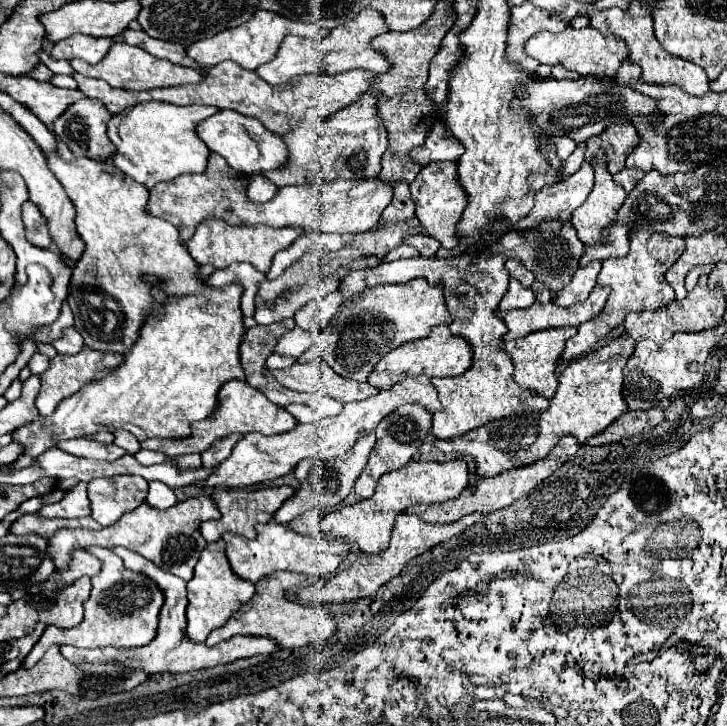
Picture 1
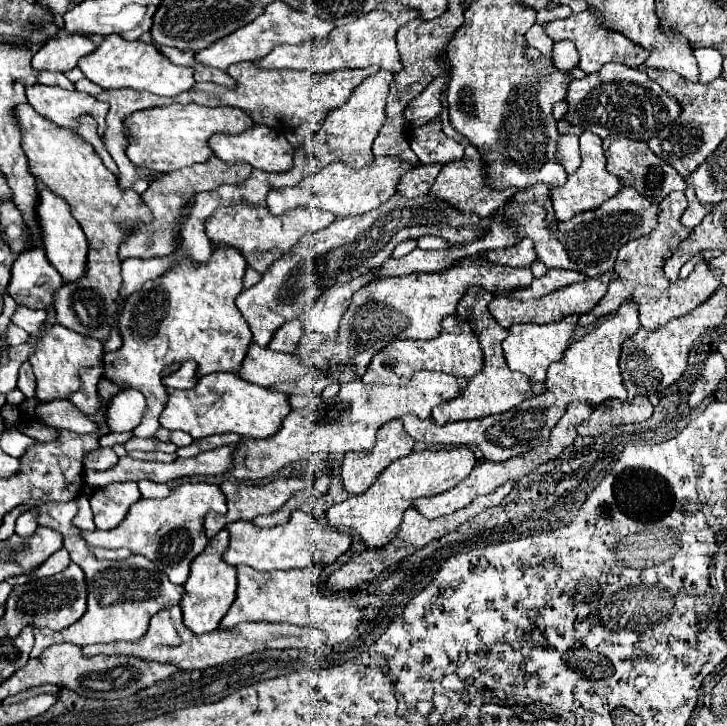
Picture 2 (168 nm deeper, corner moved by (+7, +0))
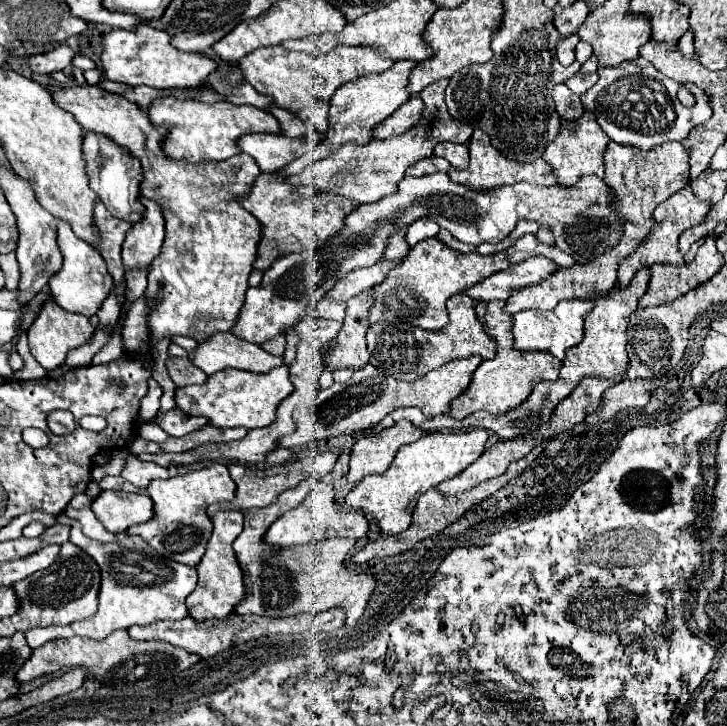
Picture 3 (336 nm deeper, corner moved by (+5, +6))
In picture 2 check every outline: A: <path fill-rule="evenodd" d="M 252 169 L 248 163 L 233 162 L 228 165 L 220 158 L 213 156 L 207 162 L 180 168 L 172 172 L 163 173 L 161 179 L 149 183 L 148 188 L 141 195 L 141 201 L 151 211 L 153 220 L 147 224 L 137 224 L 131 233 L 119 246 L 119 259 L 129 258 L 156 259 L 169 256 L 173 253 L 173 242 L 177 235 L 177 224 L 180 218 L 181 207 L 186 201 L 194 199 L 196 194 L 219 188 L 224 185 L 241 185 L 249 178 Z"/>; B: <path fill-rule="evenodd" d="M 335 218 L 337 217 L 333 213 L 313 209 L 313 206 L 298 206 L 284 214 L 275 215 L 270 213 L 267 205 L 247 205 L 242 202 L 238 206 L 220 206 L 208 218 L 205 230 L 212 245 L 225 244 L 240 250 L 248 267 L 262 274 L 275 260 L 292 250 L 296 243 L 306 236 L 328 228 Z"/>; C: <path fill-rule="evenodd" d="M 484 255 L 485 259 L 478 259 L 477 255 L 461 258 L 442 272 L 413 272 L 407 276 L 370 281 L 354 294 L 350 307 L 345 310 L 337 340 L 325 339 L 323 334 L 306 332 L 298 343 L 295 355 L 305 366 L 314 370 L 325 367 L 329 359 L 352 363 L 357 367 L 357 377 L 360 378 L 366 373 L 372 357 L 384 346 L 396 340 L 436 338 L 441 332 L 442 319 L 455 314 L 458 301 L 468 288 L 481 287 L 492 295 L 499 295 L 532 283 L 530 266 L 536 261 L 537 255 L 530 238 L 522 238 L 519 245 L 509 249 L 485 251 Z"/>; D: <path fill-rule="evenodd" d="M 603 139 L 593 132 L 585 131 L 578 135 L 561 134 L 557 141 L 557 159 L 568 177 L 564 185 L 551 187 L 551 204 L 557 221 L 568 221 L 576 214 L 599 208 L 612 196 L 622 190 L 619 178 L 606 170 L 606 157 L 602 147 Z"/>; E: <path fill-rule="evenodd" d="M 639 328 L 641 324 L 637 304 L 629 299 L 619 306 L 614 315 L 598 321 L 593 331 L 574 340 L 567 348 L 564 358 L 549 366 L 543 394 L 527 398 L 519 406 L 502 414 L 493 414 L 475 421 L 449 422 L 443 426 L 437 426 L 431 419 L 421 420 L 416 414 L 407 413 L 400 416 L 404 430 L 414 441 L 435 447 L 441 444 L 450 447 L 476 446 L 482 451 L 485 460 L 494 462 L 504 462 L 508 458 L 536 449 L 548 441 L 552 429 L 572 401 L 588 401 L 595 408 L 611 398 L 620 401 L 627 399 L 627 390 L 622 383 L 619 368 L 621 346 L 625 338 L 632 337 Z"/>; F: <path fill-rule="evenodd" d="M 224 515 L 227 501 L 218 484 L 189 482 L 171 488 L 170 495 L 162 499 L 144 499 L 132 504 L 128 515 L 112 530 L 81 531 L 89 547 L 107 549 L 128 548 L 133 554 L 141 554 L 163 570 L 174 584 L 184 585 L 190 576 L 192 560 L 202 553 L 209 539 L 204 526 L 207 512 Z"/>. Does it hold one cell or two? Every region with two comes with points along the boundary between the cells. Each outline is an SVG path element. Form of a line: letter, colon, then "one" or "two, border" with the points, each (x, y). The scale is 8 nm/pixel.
A: one
B: one
C: two, border (485, 259), (487, 258), (492, 262), (502, 265), (529, 268)
D: two, border (579, 137), (580, 163), (569, 174)
E: one
F: one

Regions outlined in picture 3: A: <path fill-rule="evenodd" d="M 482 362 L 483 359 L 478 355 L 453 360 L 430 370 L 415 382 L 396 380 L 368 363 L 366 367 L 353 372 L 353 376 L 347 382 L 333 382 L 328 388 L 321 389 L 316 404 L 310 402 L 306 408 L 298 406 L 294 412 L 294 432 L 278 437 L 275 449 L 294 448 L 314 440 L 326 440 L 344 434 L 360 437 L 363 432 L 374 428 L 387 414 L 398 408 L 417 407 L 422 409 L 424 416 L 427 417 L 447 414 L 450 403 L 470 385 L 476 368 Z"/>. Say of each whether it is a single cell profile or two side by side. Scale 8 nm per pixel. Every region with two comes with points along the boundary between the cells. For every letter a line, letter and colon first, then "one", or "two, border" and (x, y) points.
A: one

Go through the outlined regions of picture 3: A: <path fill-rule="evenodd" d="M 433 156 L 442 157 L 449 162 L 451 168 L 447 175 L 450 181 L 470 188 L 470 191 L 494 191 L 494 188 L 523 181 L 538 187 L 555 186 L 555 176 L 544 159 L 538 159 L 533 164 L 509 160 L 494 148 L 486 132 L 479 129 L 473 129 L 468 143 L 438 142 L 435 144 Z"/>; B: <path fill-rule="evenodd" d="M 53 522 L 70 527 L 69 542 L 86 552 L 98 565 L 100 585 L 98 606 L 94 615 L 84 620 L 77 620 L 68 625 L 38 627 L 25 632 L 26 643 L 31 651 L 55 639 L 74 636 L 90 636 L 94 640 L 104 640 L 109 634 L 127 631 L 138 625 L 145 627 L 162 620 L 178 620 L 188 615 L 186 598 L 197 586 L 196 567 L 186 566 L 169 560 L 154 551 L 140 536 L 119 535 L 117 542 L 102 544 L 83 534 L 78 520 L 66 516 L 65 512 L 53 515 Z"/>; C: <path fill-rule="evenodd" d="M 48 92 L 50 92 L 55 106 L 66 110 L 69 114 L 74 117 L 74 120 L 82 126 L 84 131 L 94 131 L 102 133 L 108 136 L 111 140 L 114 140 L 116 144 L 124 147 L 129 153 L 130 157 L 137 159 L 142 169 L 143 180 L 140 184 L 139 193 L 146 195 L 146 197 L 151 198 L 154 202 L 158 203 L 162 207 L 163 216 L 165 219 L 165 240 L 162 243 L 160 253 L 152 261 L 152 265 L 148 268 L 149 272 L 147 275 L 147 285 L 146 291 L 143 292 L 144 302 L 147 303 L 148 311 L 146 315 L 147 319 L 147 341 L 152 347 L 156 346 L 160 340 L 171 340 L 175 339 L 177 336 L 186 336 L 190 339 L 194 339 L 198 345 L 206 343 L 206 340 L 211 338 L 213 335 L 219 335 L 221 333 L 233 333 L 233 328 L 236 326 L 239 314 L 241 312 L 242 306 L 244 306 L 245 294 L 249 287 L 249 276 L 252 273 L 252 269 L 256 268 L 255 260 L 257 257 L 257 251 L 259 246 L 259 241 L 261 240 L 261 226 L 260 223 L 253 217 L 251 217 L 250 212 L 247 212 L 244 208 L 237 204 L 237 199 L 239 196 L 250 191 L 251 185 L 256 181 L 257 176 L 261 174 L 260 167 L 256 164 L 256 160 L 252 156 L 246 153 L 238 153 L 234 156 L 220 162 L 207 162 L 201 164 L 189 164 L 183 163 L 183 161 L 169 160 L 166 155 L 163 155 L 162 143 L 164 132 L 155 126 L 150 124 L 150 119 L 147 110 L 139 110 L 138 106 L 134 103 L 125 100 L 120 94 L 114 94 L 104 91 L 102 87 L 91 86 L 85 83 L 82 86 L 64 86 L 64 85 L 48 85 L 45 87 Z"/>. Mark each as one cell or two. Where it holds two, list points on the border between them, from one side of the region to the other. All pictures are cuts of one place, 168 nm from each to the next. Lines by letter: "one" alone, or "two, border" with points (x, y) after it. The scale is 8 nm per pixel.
A: two, border (467, 143), (468, 160), (466, 166), (464, 168), (451, 168)
B: one
C: one

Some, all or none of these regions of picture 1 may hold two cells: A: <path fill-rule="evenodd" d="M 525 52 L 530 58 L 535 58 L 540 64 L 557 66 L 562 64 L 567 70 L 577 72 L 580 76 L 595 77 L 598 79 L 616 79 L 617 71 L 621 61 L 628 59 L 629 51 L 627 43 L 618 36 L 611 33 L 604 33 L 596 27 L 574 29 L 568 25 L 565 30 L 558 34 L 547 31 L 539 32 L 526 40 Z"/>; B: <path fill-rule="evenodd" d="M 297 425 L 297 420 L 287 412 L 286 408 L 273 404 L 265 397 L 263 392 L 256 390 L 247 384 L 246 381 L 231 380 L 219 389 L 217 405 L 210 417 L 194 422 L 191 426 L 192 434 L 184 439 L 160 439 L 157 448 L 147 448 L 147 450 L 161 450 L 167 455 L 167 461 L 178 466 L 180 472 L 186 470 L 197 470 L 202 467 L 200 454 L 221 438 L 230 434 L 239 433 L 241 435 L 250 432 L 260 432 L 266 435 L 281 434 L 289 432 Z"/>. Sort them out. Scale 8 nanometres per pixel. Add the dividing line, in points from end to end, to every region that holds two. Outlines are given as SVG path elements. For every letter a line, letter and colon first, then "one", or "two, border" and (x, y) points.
A: one
B: two, border (199, 454), (194, 452), (179, 455), (175, 459), (175, 463)

